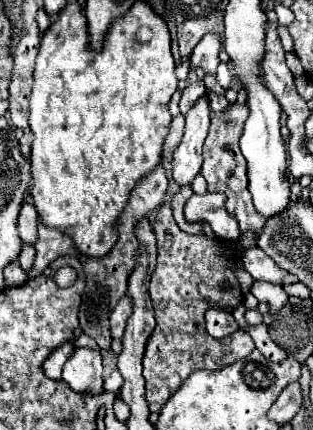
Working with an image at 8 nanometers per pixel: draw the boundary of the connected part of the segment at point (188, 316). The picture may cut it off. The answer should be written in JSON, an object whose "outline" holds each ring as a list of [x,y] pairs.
{"outline":[[[162,204],[154,218],[152,228],[158,240],[158,264],[150,278],[150,298],[156,312],[156,328],[146,342],[142,366],[150,412],[160,412],[166,400],[194,370],[224,368],[248,356],[254,350],[254,342],[246,332],[234,332],[230,338],[216,340],[204,328],[206,310],[218,306],[236,308],[242,300],[240,284],[226,266],[232,260],[232,242],[222,244],[208,236],[182,232],[172,218],[170,204]]]}

